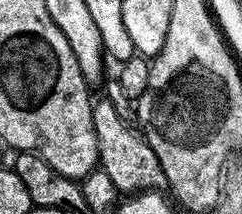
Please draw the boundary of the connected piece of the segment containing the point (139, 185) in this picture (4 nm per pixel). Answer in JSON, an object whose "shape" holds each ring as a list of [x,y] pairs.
{"shape":[[[104,96],[99,97],[91,108],[92,128],[98,141],[98,161],[100,168],[108,174],[119,192],[138,192],[166,186],[166,177],[156,160],[156,152],[147,144],[141,133],[127,119],[116,112],[116,108]]]}

